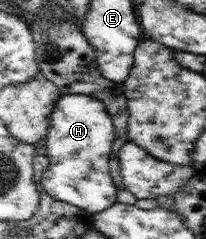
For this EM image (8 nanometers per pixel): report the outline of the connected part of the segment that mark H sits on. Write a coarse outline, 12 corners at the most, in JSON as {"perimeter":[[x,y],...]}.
{"perimeter":[[61,95],[40,186],[93,215],[116,204],[114,124],[96,97]]}

